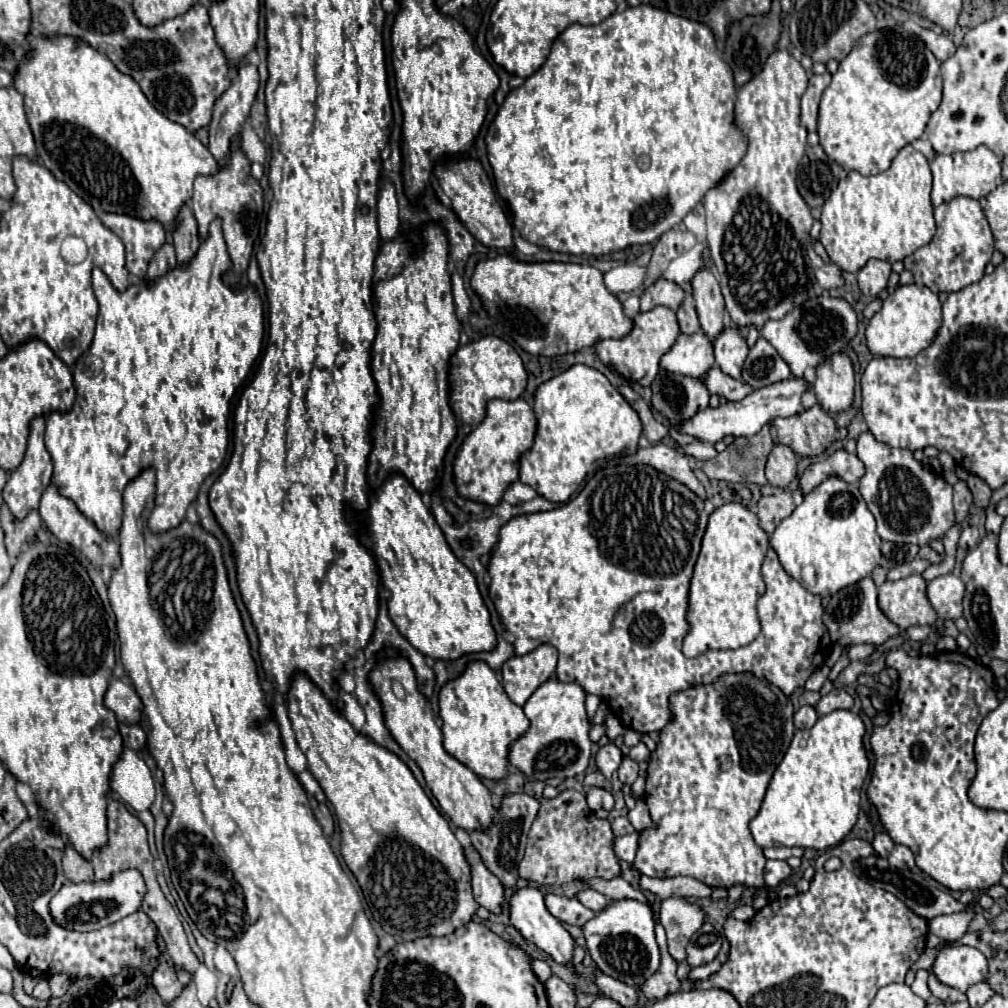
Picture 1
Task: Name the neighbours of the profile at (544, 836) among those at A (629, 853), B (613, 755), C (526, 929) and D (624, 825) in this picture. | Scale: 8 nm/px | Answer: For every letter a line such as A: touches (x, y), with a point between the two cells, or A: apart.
A: touches (613, 849)
B: apart
C: touches (536, 886)
D: touches (611, 827)

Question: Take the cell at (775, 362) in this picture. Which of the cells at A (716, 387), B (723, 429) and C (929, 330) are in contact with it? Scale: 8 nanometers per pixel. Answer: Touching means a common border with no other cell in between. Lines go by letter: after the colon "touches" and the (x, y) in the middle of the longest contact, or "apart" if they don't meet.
A: touches (747, 383)
B: touches (772, 383)
C: apart

